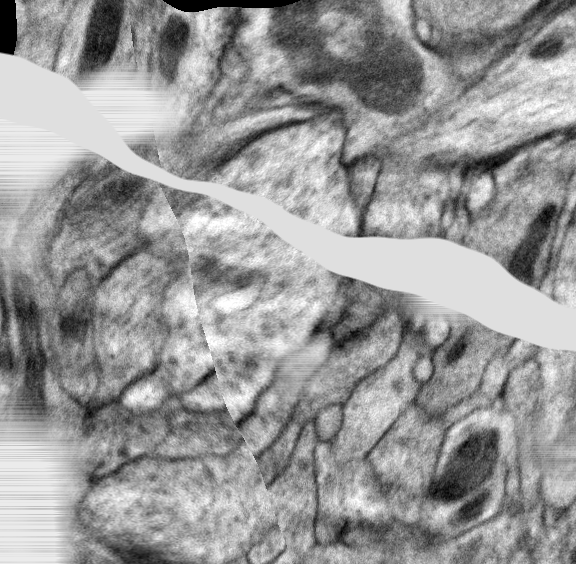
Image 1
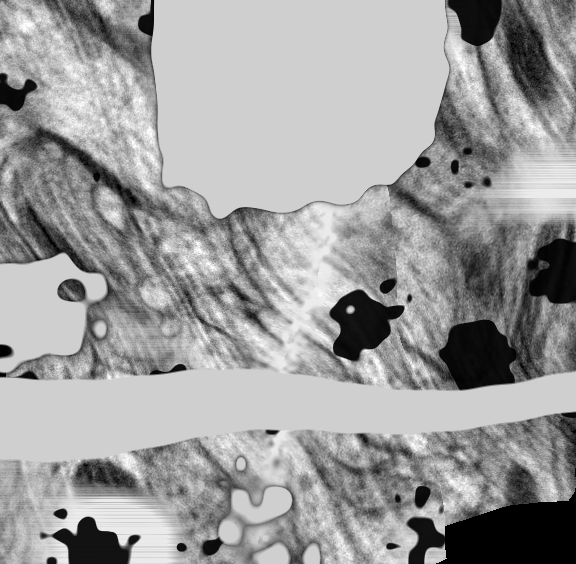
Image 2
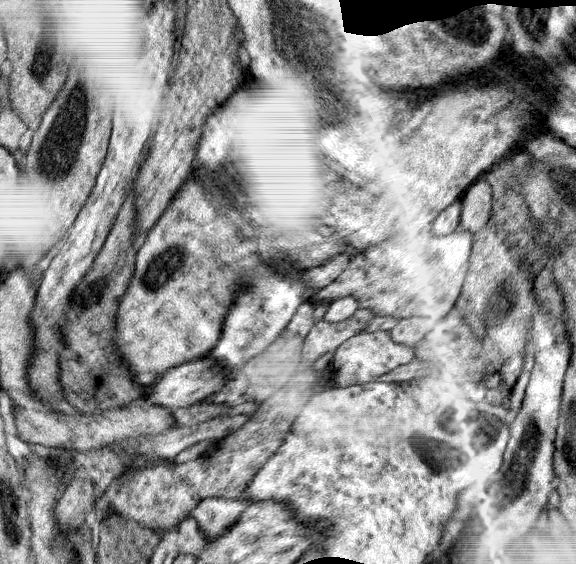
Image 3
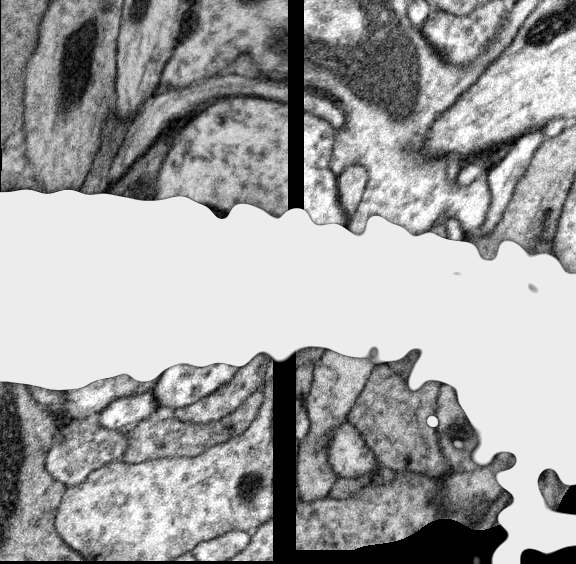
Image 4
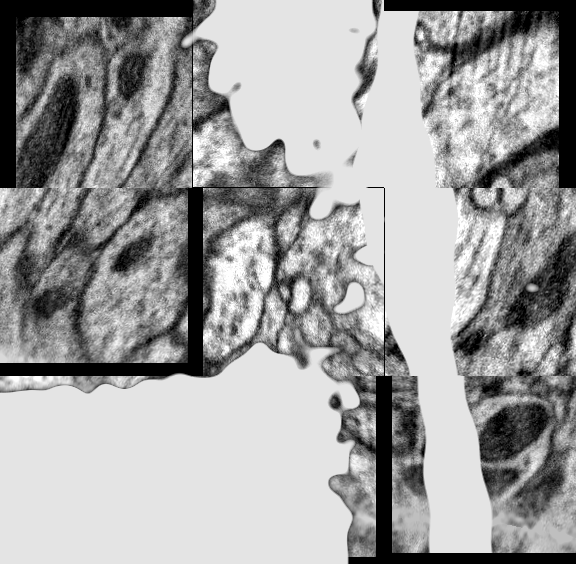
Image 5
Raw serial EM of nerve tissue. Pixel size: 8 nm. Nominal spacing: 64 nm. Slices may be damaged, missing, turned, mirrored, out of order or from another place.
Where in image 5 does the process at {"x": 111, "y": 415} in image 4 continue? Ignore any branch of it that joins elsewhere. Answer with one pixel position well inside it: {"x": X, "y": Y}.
{"x": 156, "y": 357}

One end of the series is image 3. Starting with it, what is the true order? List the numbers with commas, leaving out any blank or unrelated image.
3, 5, 2, 1, 4

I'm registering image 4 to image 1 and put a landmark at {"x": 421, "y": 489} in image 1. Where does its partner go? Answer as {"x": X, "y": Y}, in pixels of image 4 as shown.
{"x": 422, "y": 439}

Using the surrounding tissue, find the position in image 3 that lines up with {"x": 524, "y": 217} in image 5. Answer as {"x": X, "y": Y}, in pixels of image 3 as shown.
{"x": 487, "y": 225}

